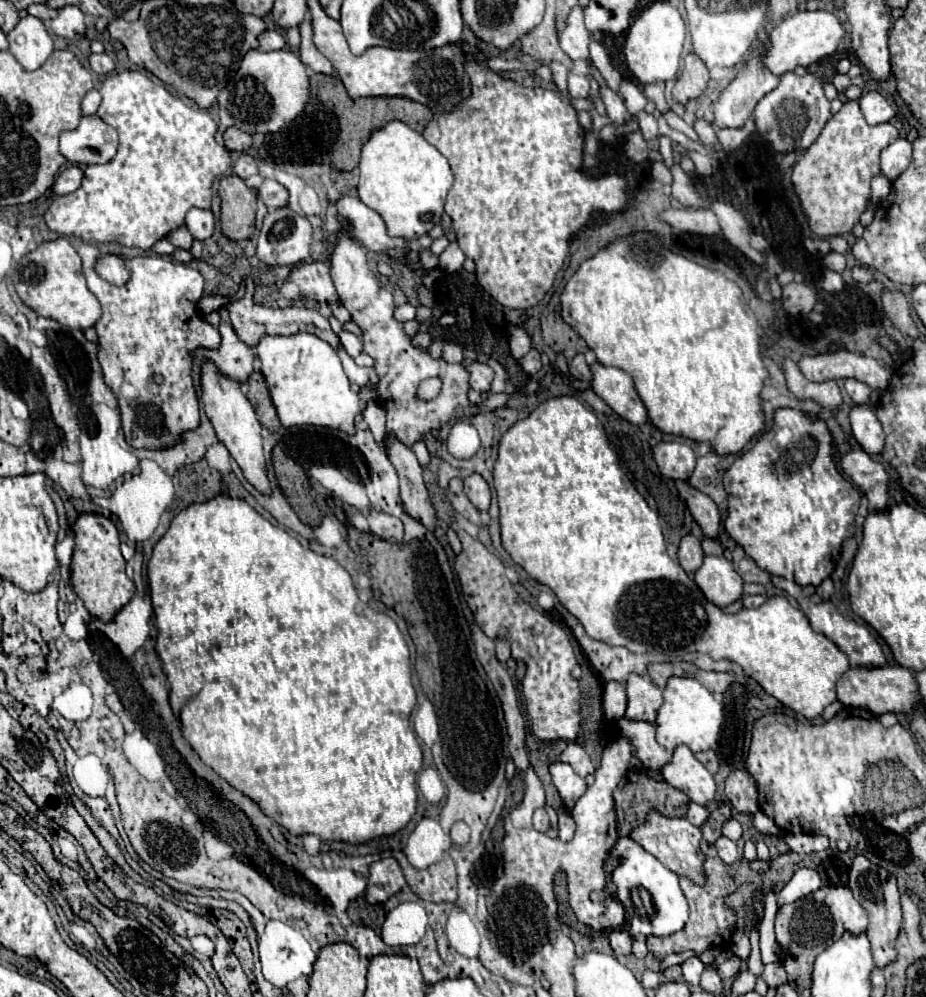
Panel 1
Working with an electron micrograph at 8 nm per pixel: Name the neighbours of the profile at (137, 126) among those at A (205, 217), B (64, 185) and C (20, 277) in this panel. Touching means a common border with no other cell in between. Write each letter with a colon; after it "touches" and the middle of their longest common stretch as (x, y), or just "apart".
A: touches (191, 209)
B: touches (76, 188)
C: touches (66, 237)

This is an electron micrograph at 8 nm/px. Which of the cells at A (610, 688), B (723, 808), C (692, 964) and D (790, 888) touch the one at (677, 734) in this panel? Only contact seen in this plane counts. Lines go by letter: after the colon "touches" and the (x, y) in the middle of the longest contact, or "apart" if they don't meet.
A: apart
B: apart
C: apart
D: apart

